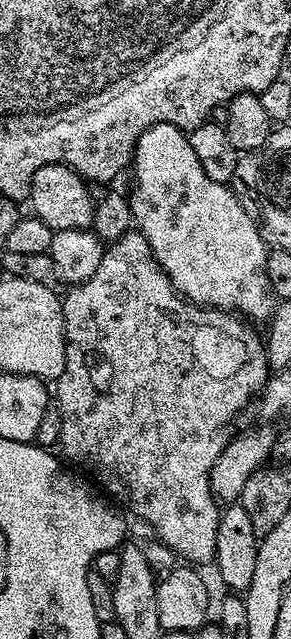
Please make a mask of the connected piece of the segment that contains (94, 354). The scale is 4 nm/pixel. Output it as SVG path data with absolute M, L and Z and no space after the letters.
M134 228L128 230L122 238L116 238L114 242L108 243L105 246L105 255L103 260L99 260L99 268L95 268L95 273L91 275L91 280L86 282L78 282L72 287L73 290L69 295L64 295L61 303L61 311L65 317L65 367L61 373L61 377L56 379L55 382L55 401L58 408L61 410L63 416L63 428L61 429L61 441L59 443L60 449L65 449L64 457L70 458L73 462L78 462L85 470L90 470L111 493L114 494L114 499L122 498L175 553L189 564L198 564L197 562L209 562L212 563L215 559L215 536L219 536L219 520L221 519L222 507L219 505L216 498L213 497L213 489L209 483L209 477L211 476L211 468L215 468L215 460L221 452L223 452L227 443L229 443L231 434L230 431L225 431L229 426L229 421L244 408L245 405L252 403L256 399L257 395L261 393L261 387L269 381L271 377L271 369L268 364L268 356L266 354L266 343L263 341L262 335L257 335L258 327L254 325L252 321L246 320L242 315L234 312L233 310L222 310L220 308L202 308L197 305L196 302L190 302L189 299L181 297L175 287L173 287L173 281L169 279L169 274L162 266L157 263L155 256L151 252L151 248L141 231Z

